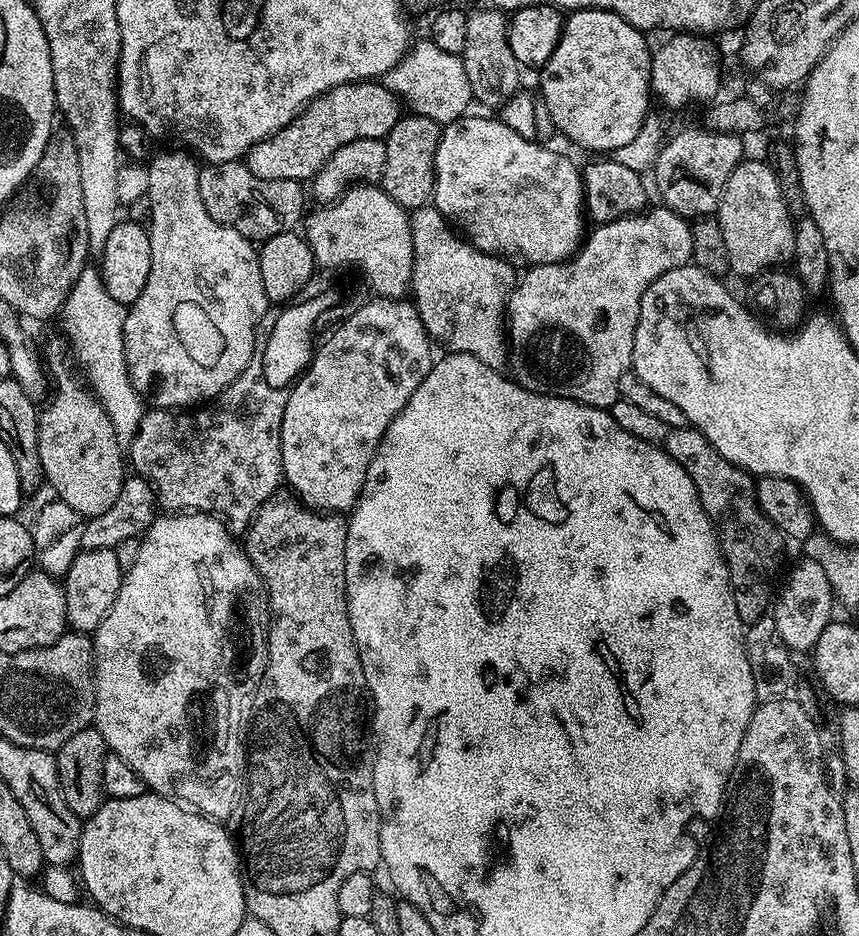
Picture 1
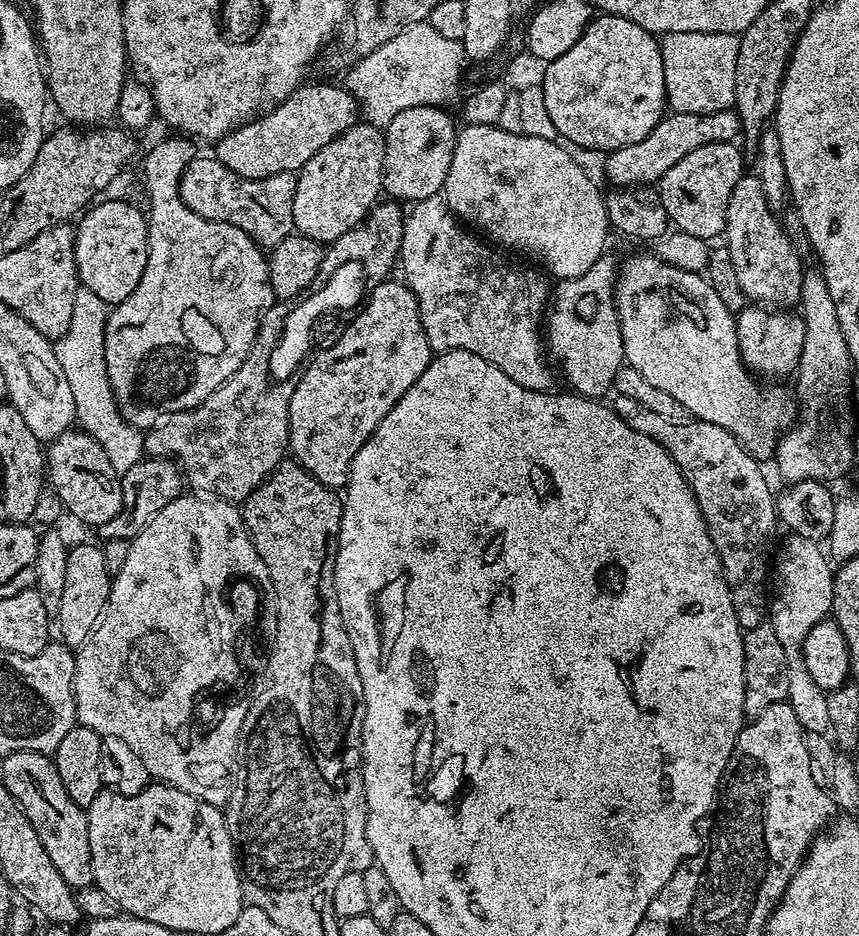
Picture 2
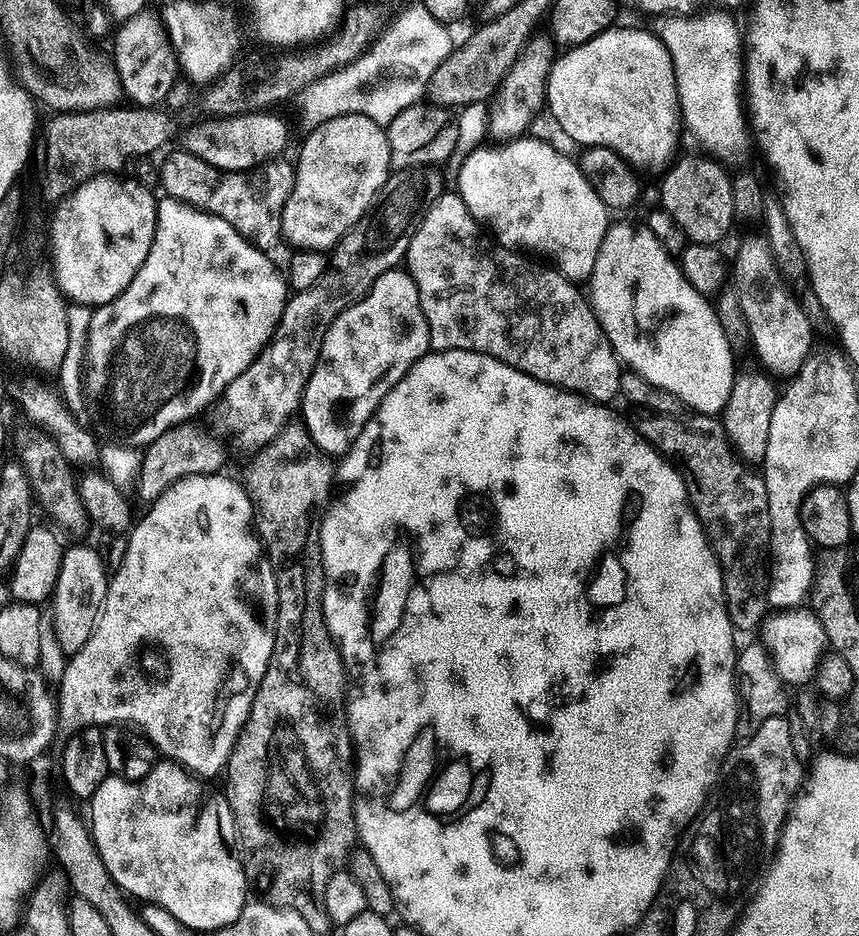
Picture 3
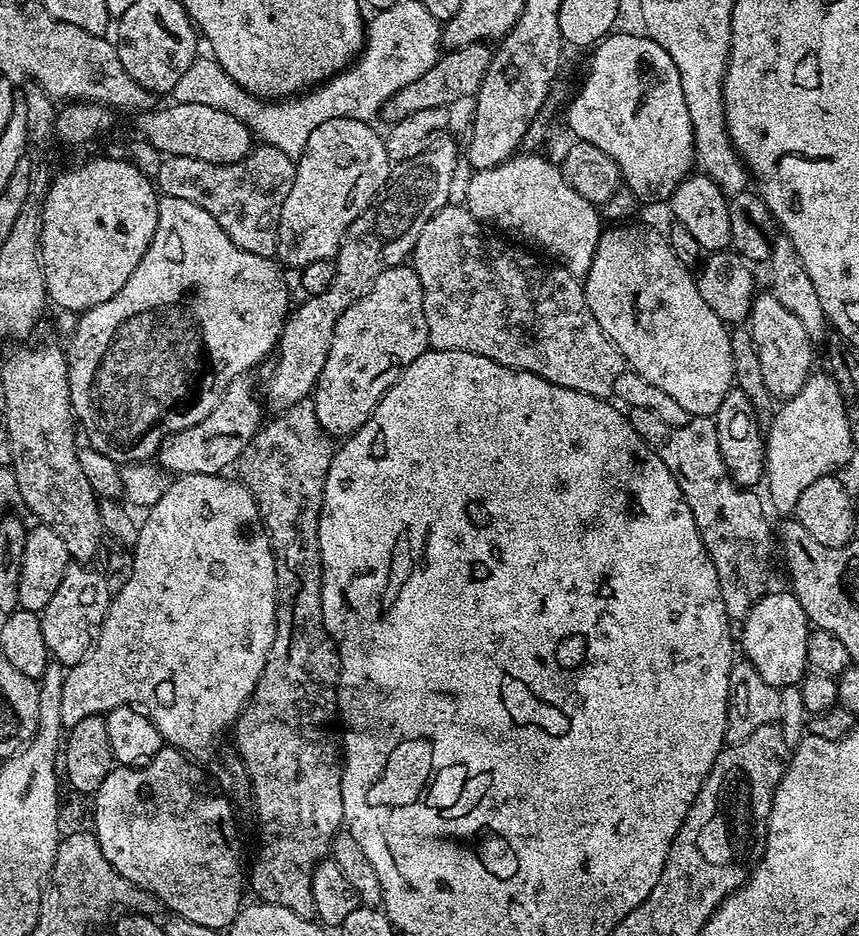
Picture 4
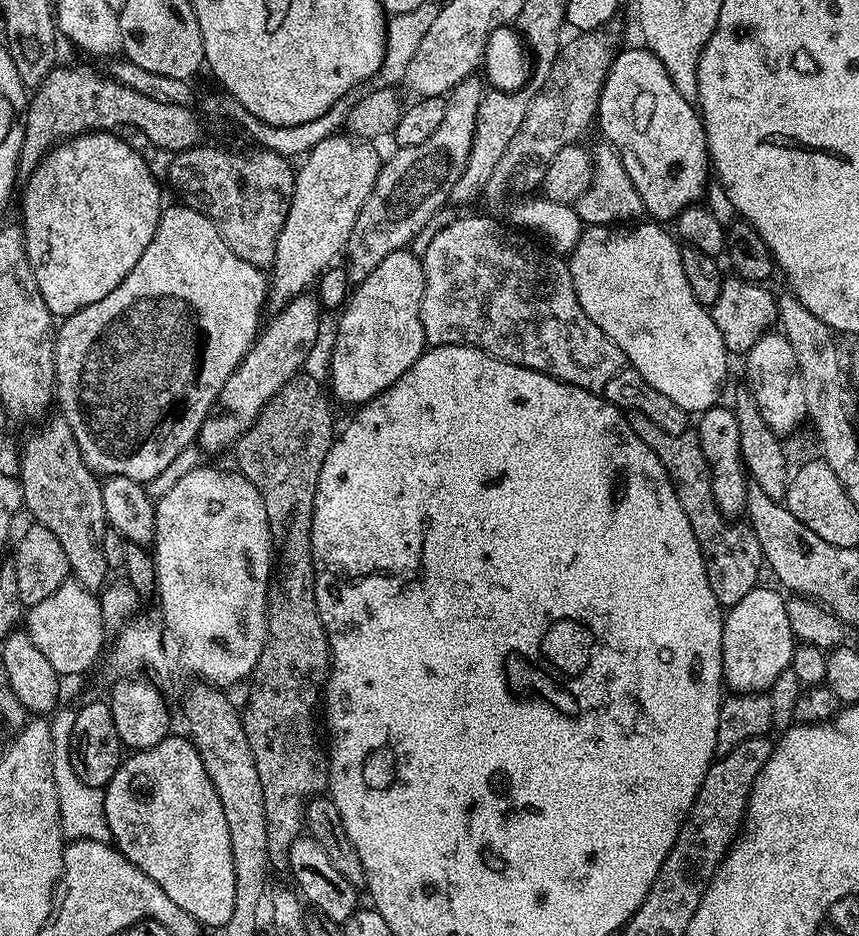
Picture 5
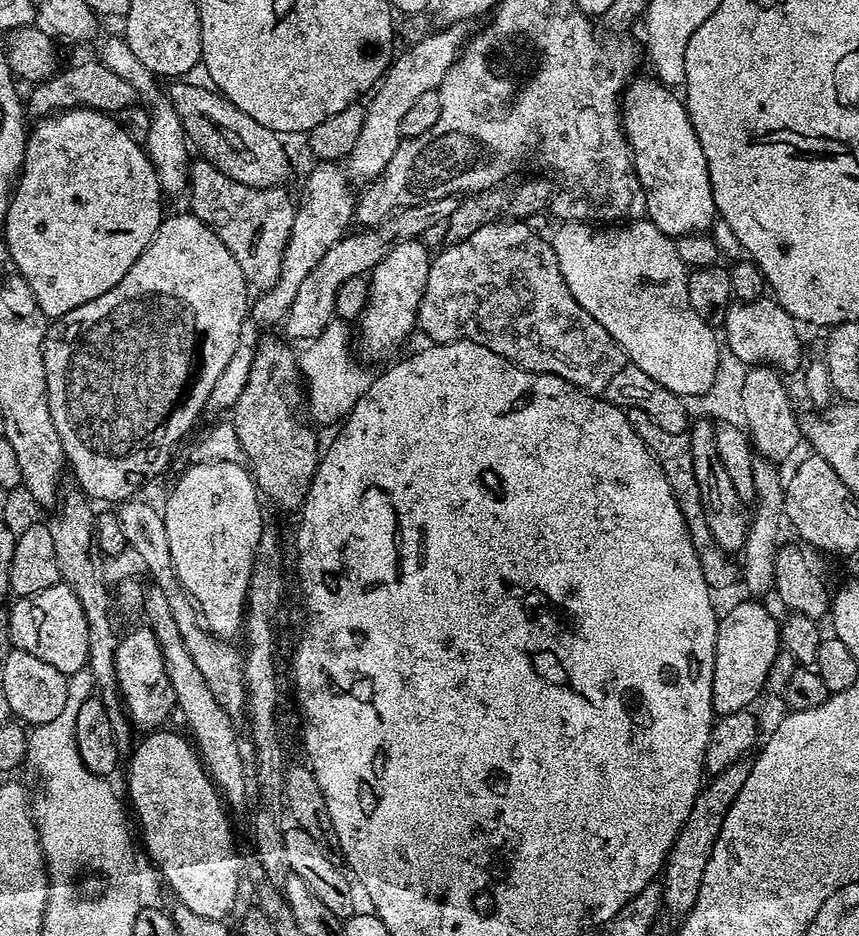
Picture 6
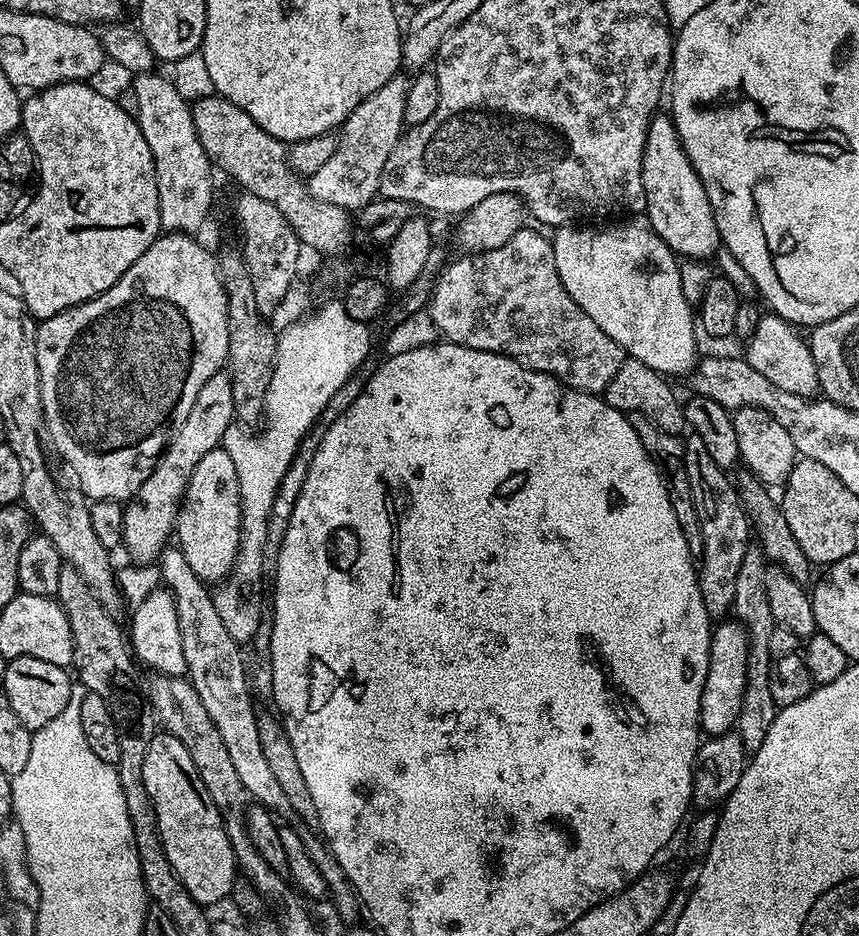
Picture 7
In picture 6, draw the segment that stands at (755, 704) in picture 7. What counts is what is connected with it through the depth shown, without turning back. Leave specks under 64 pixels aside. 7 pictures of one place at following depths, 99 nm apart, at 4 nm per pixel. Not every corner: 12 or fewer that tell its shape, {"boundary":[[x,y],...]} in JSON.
{"boundary":[[754,462],[756,499],[738,576],[749,597],[776,587],[785,481]]}

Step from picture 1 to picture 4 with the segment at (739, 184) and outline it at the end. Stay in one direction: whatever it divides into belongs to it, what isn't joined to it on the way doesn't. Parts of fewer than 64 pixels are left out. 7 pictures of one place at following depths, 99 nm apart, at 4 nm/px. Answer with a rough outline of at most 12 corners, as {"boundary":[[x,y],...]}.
{"boundary":[[771,290],[746,321],[762,382],[789,400],[814,371],[814,342]]}

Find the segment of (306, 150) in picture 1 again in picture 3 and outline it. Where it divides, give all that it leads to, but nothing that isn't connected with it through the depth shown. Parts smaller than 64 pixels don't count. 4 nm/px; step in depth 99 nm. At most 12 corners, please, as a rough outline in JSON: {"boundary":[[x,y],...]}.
{"boundary":[[275,111],[204,118],[186,151],[220,173],[285,155]]}

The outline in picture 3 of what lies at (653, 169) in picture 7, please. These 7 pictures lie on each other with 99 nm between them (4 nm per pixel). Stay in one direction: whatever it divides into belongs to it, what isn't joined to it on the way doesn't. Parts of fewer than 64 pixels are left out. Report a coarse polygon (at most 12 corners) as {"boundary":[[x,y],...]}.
{"boundary":[[655,31],[557,55],[547,111],[579,146],[667,165],[682,128]]}

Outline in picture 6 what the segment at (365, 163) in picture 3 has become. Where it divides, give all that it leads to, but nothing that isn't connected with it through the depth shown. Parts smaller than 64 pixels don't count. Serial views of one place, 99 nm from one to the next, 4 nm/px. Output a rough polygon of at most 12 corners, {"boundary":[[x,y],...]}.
{"boundary":[[317,163],[299,197],[274,286],[251,301],[279,325],[322,254],[349,231],[357,197],[339,163]]}

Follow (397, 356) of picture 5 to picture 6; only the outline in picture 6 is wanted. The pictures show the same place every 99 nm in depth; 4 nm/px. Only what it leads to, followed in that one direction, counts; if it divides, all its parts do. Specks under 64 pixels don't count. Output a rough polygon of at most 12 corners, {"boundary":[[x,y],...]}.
{"boundary":[[407,240],[371,269],[360,342],[376,360],[418,328],[432,256]]}

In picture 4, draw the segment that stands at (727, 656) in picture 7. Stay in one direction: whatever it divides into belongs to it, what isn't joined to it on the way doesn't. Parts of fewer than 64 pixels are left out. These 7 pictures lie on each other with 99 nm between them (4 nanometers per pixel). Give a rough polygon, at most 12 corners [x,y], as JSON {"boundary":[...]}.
{"boundary":[[790,590],[764,593],[738,644],[770,686],[799,685],[810,625]]}

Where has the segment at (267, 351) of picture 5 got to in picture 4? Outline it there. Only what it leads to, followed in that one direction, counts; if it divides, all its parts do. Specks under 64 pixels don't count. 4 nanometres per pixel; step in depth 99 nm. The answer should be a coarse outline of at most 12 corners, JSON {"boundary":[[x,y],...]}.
{"boundary":[[236,376],[202,422],[166,436],[169,474],[219,476],[262,426],[262,400]]}

